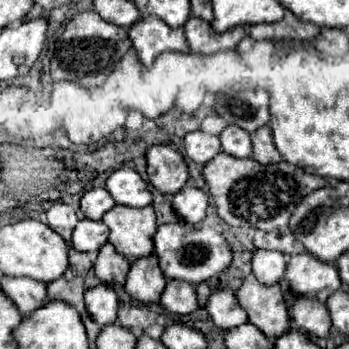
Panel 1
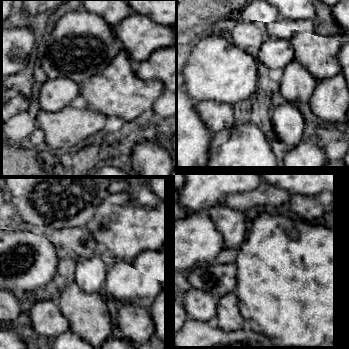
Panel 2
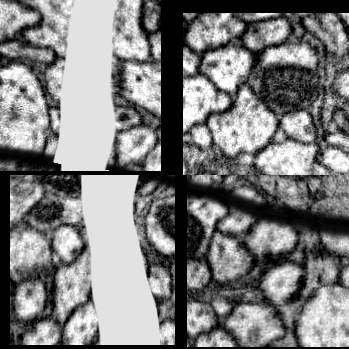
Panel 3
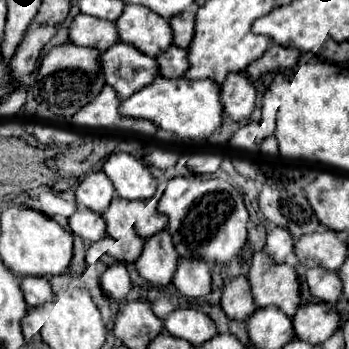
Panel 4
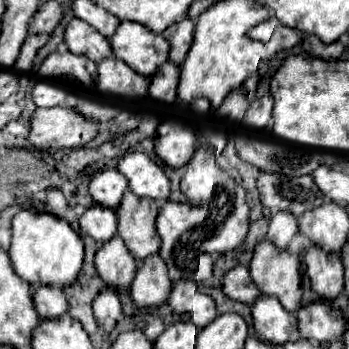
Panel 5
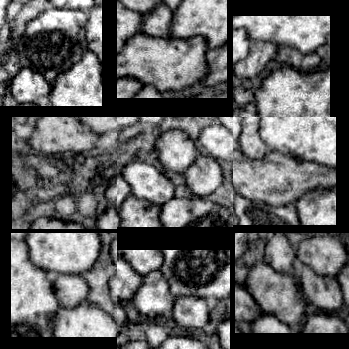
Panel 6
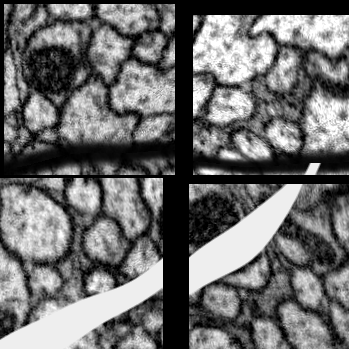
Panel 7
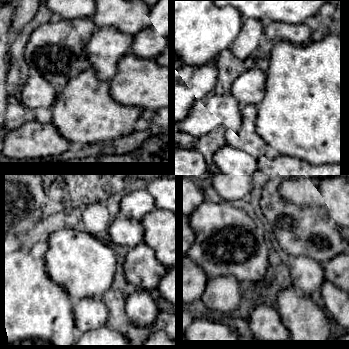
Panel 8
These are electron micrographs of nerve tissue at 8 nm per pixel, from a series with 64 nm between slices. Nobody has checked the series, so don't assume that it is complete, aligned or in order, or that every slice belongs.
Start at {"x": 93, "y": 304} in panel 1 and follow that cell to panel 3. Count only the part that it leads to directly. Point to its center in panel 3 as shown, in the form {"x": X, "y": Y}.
{"x": 281, "y": 281}

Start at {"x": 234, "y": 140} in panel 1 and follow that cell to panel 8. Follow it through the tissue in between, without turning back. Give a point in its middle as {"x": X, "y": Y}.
{"x": 225, "y": 110}

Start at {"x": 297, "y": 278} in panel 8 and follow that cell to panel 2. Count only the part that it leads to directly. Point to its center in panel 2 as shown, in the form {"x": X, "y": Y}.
{"x": 91, "y": 274}

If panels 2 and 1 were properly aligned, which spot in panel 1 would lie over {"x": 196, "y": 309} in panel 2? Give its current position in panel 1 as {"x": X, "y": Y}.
{"x": 233, "y": 140}

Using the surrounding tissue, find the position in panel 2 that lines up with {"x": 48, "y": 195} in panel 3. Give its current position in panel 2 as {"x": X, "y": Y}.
{"x": 87, "y": 223}

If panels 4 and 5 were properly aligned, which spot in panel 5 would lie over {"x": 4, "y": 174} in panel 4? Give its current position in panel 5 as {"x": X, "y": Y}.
{"x": 12, "y": 177}

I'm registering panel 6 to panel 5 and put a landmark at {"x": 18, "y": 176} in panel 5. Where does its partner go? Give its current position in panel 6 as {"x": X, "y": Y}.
{"x": 29, "y": 181}

